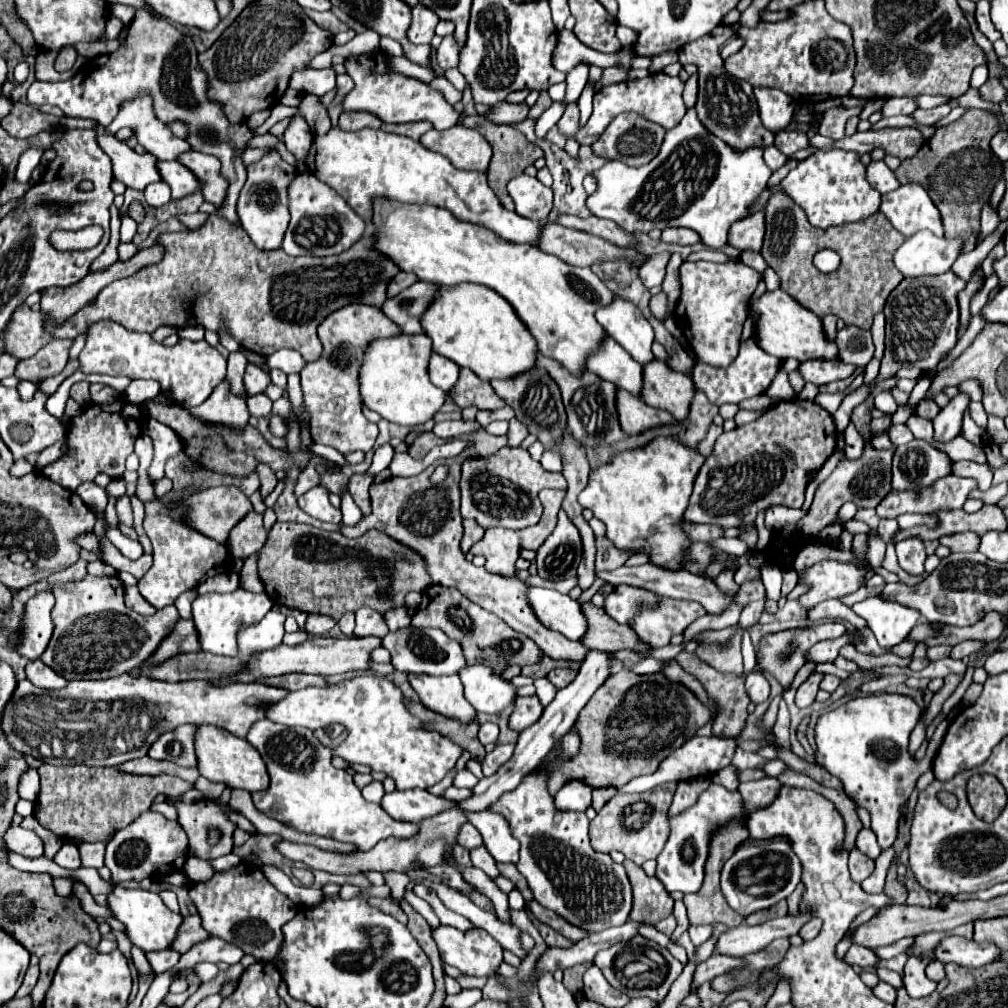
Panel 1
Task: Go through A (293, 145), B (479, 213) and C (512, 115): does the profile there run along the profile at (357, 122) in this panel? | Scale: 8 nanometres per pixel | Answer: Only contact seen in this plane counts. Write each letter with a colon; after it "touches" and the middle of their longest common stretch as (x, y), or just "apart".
A: apart
B: touches (357, 130)
C: apart

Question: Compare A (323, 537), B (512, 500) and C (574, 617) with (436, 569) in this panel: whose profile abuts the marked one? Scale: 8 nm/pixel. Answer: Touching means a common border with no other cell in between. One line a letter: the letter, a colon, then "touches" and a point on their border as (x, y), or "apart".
A: touches (398, 542)
B: touches (461, 476)
C: touches (542, 623)

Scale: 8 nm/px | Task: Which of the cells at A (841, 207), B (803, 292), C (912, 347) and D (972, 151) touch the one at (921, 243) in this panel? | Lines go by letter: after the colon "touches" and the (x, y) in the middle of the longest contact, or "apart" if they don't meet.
A: apart
B: touches (893, 259)
C: touches (927, 275)
D: touches (957, 236)

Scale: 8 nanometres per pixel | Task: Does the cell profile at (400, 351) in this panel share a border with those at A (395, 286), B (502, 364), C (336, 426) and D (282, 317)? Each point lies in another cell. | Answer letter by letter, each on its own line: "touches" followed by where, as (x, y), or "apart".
A: apart
B: touches (430, 338)
C: touches (362, 361)
D: apart

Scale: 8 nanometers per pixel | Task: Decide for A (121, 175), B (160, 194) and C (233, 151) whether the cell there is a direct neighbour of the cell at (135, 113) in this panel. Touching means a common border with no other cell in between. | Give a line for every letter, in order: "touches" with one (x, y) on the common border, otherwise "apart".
A: touches (153, 155)
B: apart
C: touches (132, 97)

